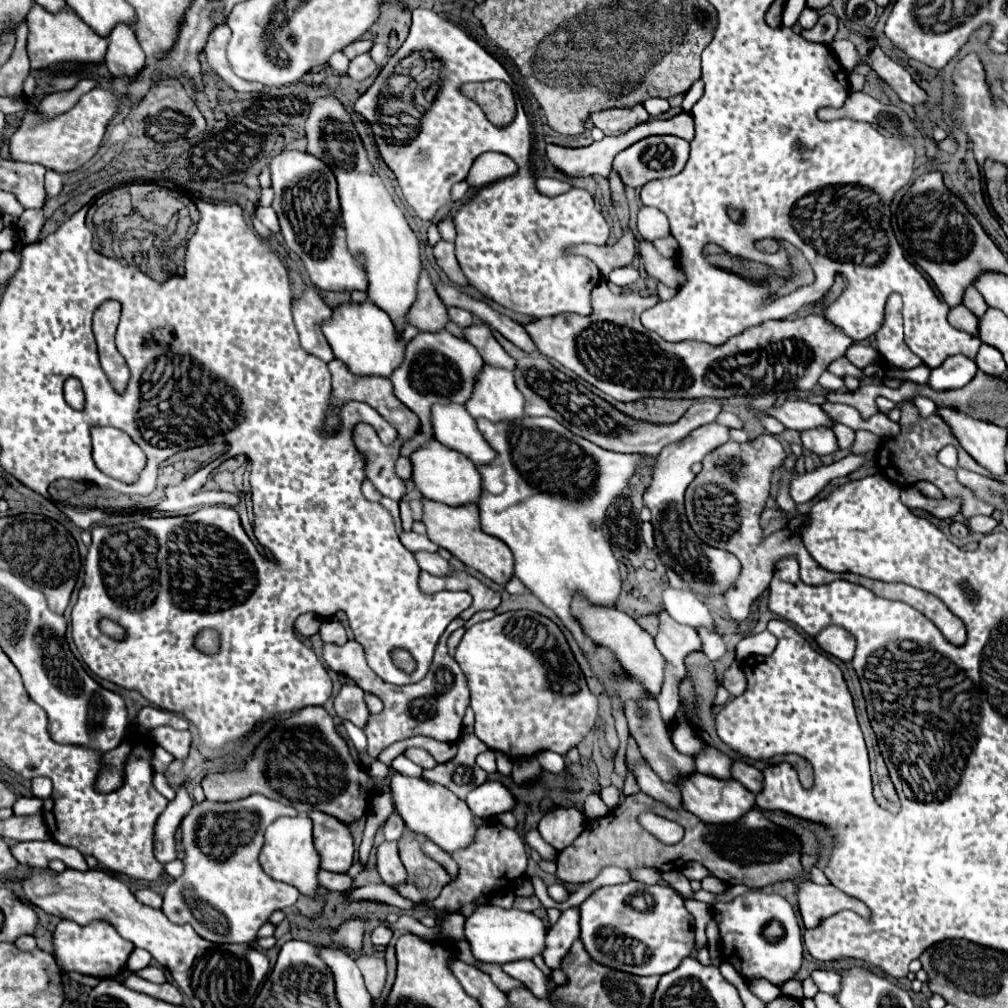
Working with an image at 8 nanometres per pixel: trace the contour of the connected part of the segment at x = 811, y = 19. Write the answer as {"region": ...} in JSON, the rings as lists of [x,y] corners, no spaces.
{"region":[[[805,8],[805,10],[801,12],[801,16],[799,16],[801,28],[813,28],[817,20],[819,20],[819,12],[813,10],[813,8]]]}

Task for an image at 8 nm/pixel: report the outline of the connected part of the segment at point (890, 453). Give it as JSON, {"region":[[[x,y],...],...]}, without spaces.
{"region":[[[905,402],[901,406],[901,434],[897,438],[891,438],[891,440],[885,440],[883,446],[879,448],[879,456],[877,456],[877,468],[891,480],[895,482],[897,486],[905,488],[905,486],[913,486],[917,480],[927,480],[927,482],[933,482],[945,498],[961,498],[961,514],[963,518],[971,518],[971,516],[977,516],[977,514],[991,514],[993,508],[989,504],[983,504],[981,500],[975,500],[975,496],[971,496],[971,492],[967,492],[967,488],[963,488],[957,478],[955,478],[955,470],[951,468],[945,468],[939,464],[937,460],[937,452],[947,446],[947,444],[953,444],[957,450],[959,450],[959,466],[965,468],[965,470],[973,470],[973,472],[979,472],[979,474],[987,474],[991,476],[985,468],[979,468],[979,464],[975,464],[975,460],[963,450],[959,448],[961,444],[957,442],[957,438],[953,438],[951,434],[951,428],[947,424],[943,424],[941,416],[929,416],[929,418],[919,418],[919,412],[917,408],[911,404],[911,402]]]}

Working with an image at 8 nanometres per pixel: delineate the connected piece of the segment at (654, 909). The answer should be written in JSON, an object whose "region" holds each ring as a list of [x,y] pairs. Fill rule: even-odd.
{"region":[[[637,880],[603,886],[595,890],[581,906],[581,942],[587,954],[609,968],[651,976],[665,974],[677,968],[683,956],[689,956],[695,948],[695,920],[685,910],[683,898],[669,884],[643,884]],[[647,892],[647,910],[641,906],[641,898]]]}

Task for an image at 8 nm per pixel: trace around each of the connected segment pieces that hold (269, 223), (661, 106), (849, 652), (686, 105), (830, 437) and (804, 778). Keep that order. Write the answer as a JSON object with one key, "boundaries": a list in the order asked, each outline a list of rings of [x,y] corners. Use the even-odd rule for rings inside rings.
{"boundaries":[[[[257,206],[257,218],[259,218],[273,234],[279,232],[279,222],[277,222],[277,216],[275,216],[275,210],[273,210],[273,208]]],[[[647,98],[647,100],[643,102],[643,106],[645,106],[645,110],[647,110],[653,118],[657,118],[657,116],[661,116],[663,112],[669,110],[669,102],[667,102],[665,98]]],[[[839,626],[825,628],[815,640],[817,640],[819,649],[825,650],[827,654],[831,654],[843,662],[851,662],[851,658],[855,654],[855,646],[857,646],[855,638]]],[[[697,80],[687,92],[685,92],[685,100],[683,100],[683,110],[689,112],[693,108],[693,104],[703,96],[703,80]]],[[[829,428],[805,430],[805,432],[801,432],[801,440],[803,440],[803,446],[807,450],[811,450],[813,454],[817,454],[817,456],[835,454],[839,450],[837,438],[835,438],[833,430],[829,430]]],[[[787,754],[787,756],[783,756],[781,760],[783,760],[783,762],[789,762],[789,764],[797,770],[799,780],[801,780],[803,786],[809,788],[809,786],[813,784],[813,768],[811,768],[811,764],[809,764],[805,758],[801,758],[801,756],[797,756],[797,754]]]]}

